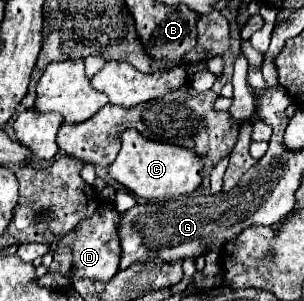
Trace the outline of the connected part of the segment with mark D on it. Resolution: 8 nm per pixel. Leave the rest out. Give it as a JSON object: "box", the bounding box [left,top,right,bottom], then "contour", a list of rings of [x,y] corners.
{"box":[50,199,120,281],"contour":[[[98,199],[98,209],[92,217],[80,221],[80,227],[76,227],[72,233],[64,235],[64,239],[56,245],[56,255],[50,265],[50,271],[58,271],[70,281],[74,279],[100,279],[108,281],[116,275],[120,265],[120,213],[110,201]]]}

